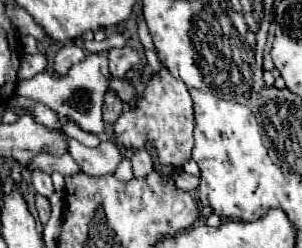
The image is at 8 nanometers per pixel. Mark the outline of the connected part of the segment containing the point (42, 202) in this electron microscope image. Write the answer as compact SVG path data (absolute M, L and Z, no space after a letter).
M36 194L34 204L36 204L36 212L40 216L40 222L46 224L48 222L48 216L50 216L50 202L48 202L48 198L42 196L42 194Z

